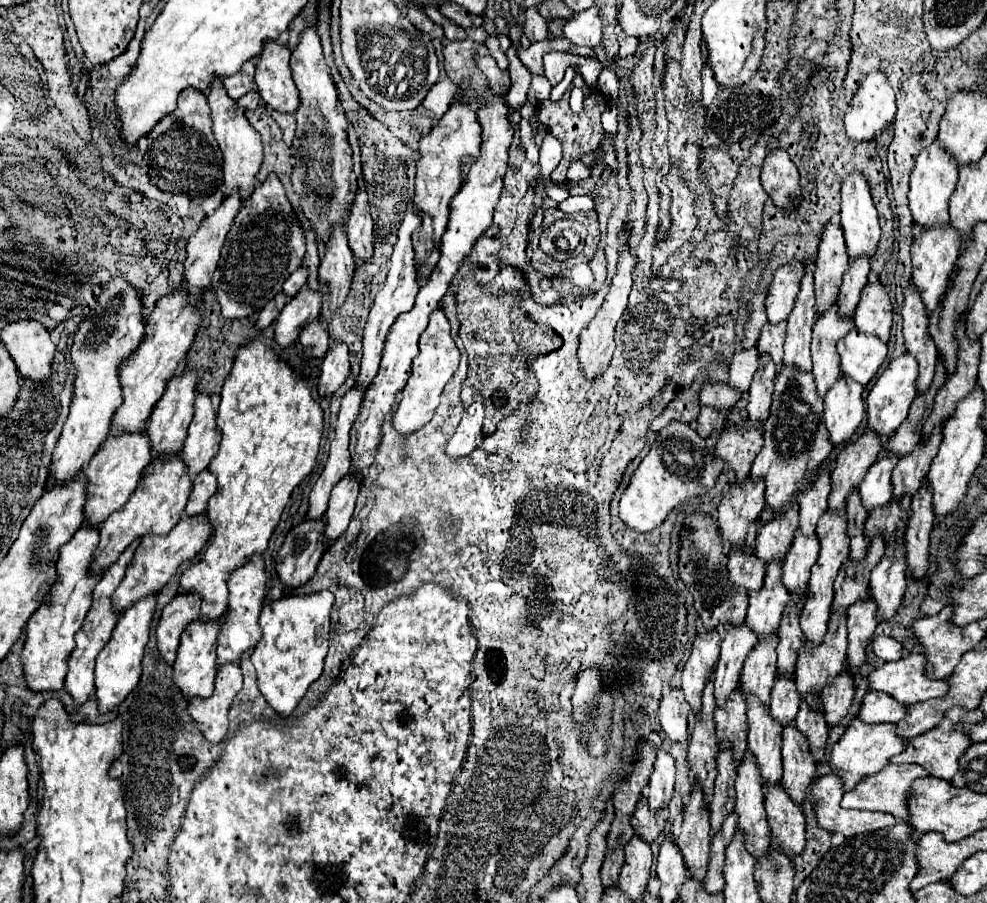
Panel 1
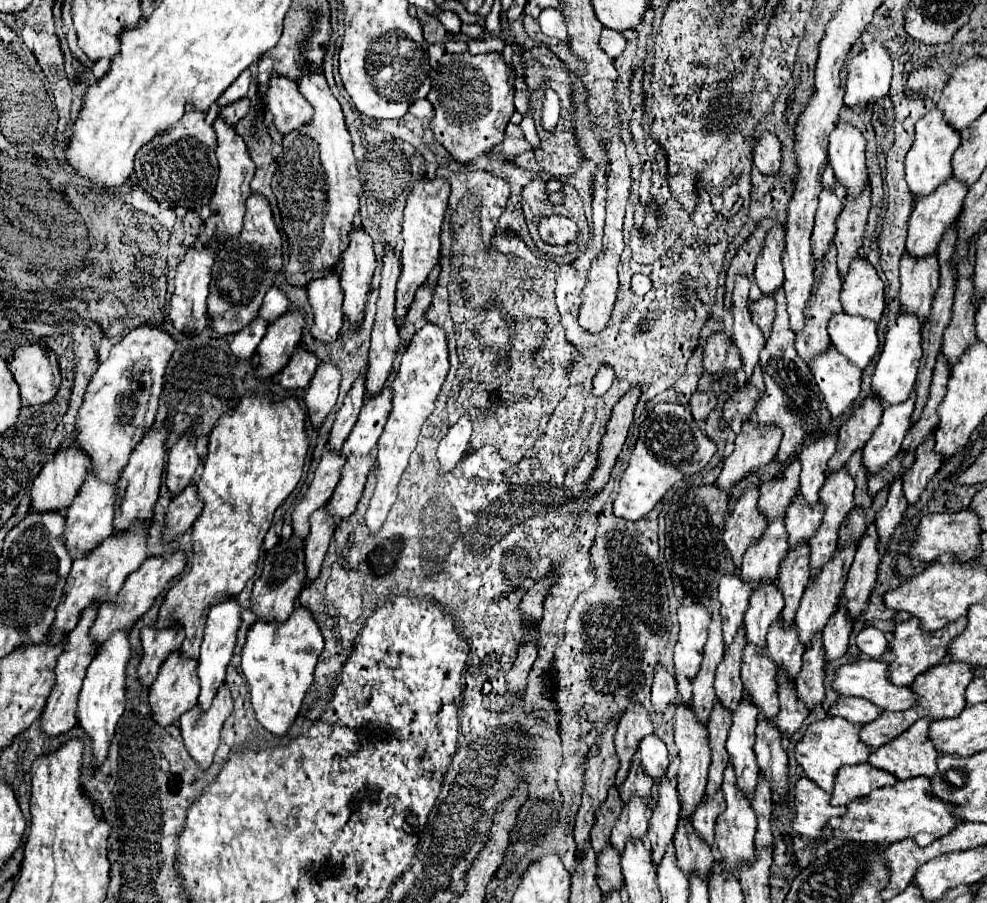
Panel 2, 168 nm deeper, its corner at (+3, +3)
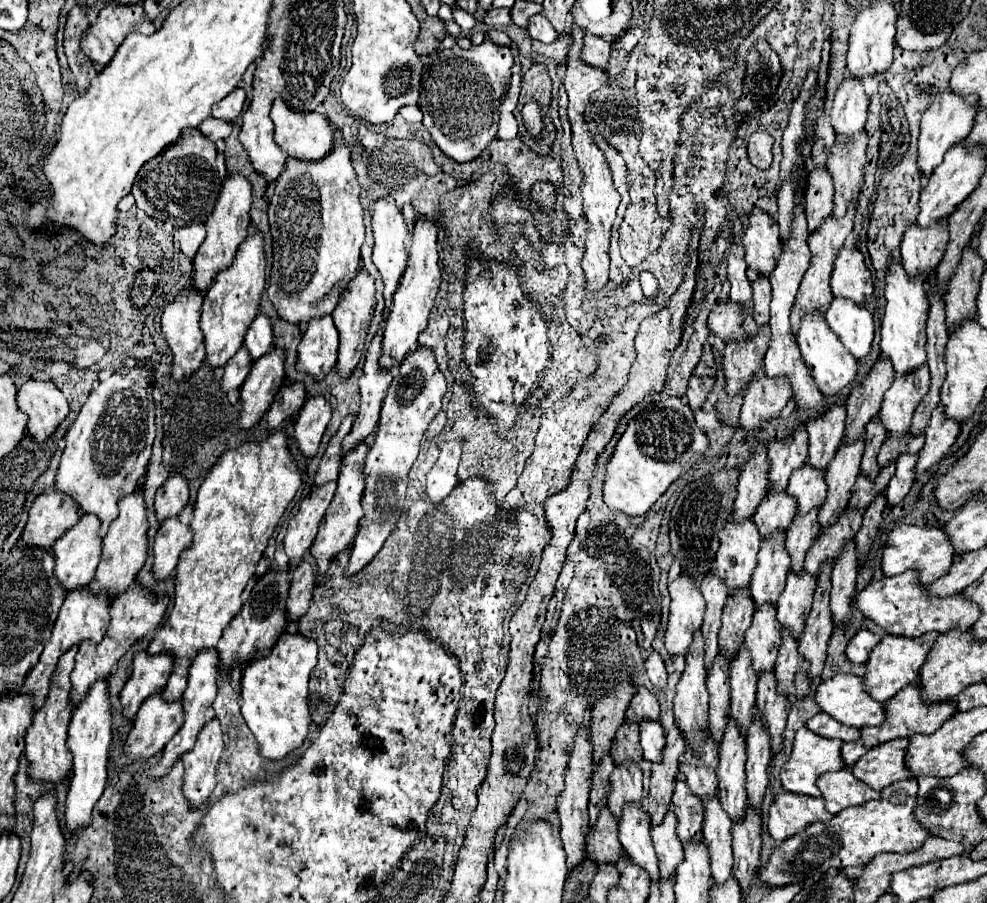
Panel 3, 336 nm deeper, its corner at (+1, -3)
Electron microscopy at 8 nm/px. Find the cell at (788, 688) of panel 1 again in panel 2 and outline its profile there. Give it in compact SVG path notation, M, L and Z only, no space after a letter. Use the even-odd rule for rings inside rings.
M779 616L769 628L767 652L775 660L777 668L783 668L791 678L795 678L795 674L801 670L801 656L805 652L805 646L801 646L797 638L797 626L787 626Z

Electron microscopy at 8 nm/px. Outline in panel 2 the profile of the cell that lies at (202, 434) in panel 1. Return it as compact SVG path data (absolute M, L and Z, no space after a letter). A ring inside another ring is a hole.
M185 436L171 446L169 462L167 462L167 482L165 482L171 498L183 492L183 488L189 484L191 476L195 474L197 466L199 466L199 456L195 452L193 438Z

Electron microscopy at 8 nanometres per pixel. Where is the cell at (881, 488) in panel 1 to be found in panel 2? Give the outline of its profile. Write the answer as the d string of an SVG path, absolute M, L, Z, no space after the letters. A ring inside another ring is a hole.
M915 392L905 402L889 404L883 410L881 424L873 432L871 440L865 444L863 450L863 464L867 466L867 472L873 474L881 470L901 448L901 442L911 426L911 414L915 406Z

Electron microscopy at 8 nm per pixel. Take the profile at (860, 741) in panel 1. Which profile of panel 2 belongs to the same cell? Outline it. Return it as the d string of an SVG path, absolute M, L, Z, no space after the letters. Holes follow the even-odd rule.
M825 718L819 722L813 722L805 736L795 746L795 758L797 764L803 768L803 776L821 786L825 792L833 792L833 778L841 766L847 764L861 764L867 762L871 750L859 740L859 726L853 722L847 722L845 718Z

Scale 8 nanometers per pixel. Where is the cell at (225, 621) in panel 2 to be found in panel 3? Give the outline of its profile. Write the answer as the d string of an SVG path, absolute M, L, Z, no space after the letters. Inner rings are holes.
M203 648L203 652L197 652L191 668L189 668L189 682L187 682L187 688L183 692L183 708L185 708L185 724L181 726L181 730L167 742L165 750L163 750L163 760L155 766L155 770L151 772L153 778L157 776L163 776L169 772L171 764L175 760L181 758L183 752L189 752L197 740L197 734L201 732L201 728L205 726L205 712L207 708L211 708L211 704L215 702L217 698L217 666L219 666L219 652L215 648Z

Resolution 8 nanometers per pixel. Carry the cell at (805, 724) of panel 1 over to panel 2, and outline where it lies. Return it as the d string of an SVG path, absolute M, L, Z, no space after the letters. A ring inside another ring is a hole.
M815 634L813 642L809 644L809 650L805 650L803 654L801 672L795 678L797 696L801 702L807 704L807 708L813 708L815 704L823 702L823 696L825 696L823 668L825 668L825 650L821 642L821 634Z

